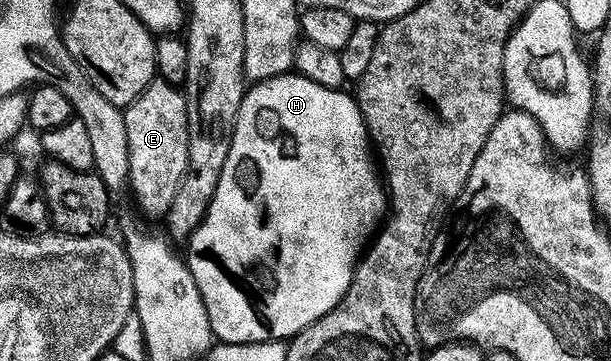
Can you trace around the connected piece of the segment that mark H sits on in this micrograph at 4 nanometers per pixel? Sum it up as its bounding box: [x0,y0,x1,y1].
[184,71,388,345]

